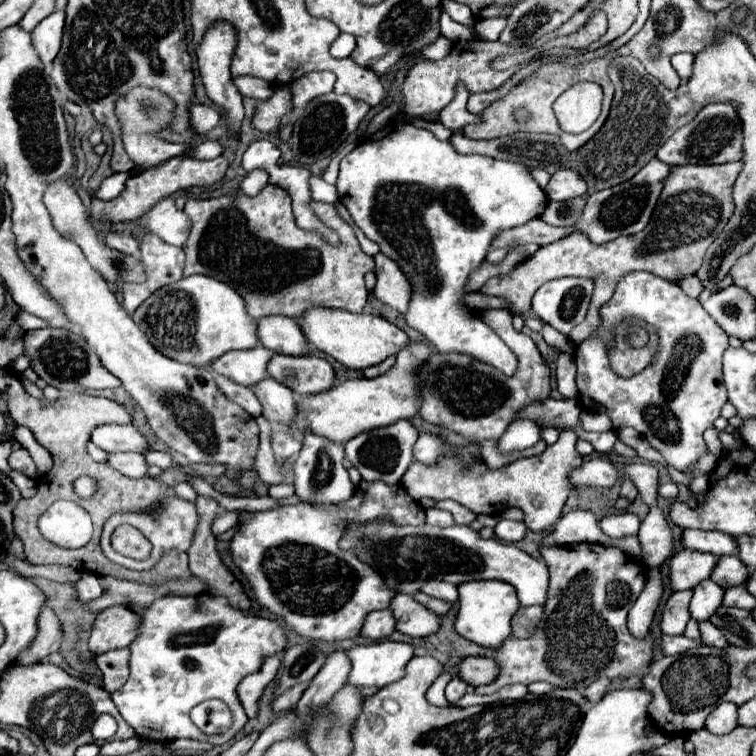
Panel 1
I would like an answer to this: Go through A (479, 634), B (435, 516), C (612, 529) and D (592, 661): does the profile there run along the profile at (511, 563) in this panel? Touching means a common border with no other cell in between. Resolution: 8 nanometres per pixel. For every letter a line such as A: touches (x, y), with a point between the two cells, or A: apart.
A: touches (500, 581)
B: touches (439, 526)
C: apart
D: touches (548, 579)

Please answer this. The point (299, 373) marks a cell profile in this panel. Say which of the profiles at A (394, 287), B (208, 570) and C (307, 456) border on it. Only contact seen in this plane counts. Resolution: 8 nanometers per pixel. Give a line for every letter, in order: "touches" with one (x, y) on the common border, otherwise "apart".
A: apart
B: apart
C: apart

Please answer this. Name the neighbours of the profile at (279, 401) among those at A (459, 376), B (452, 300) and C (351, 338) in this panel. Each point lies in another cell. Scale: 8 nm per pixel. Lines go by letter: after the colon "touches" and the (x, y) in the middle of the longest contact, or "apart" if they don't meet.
A: apart
B: apart
C: apart

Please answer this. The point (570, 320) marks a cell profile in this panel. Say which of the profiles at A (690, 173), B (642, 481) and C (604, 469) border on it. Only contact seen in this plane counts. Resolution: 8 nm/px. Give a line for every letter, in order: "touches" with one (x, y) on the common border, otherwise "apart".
A: touches (563, 277)
B: apart
C: apart

